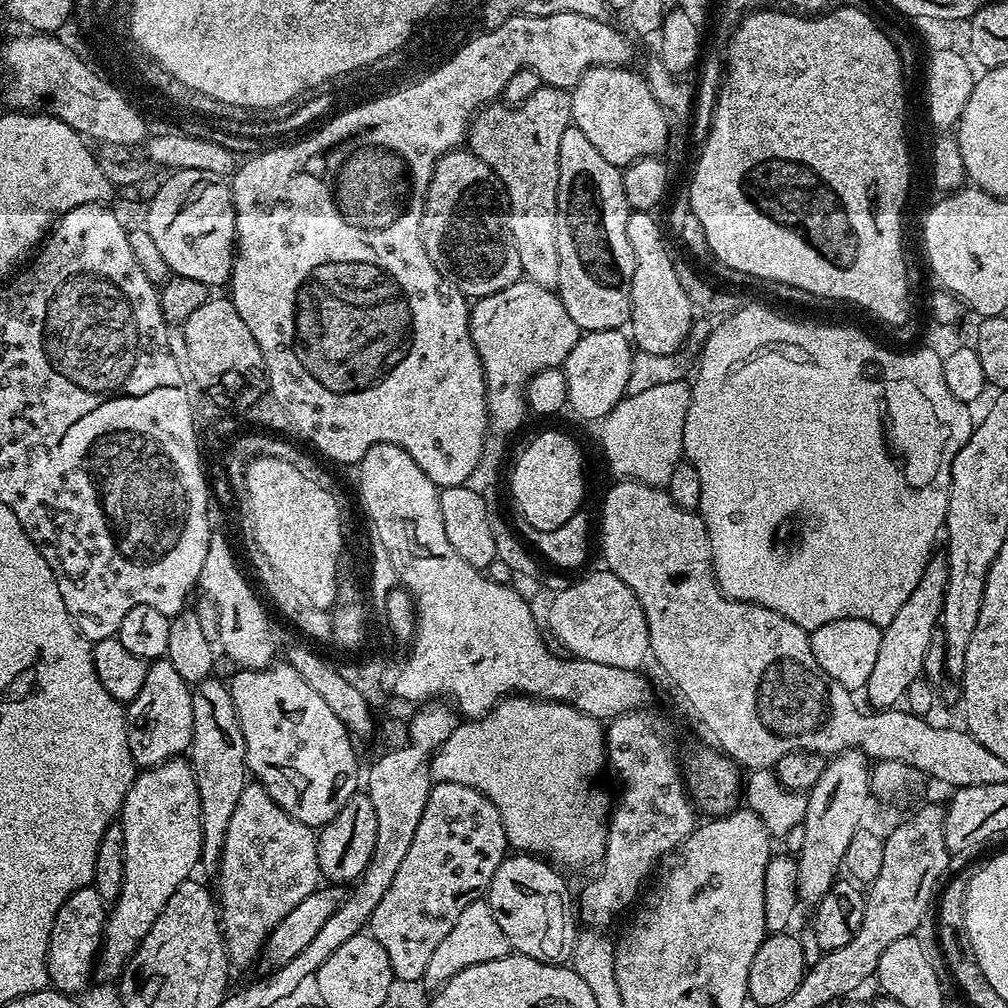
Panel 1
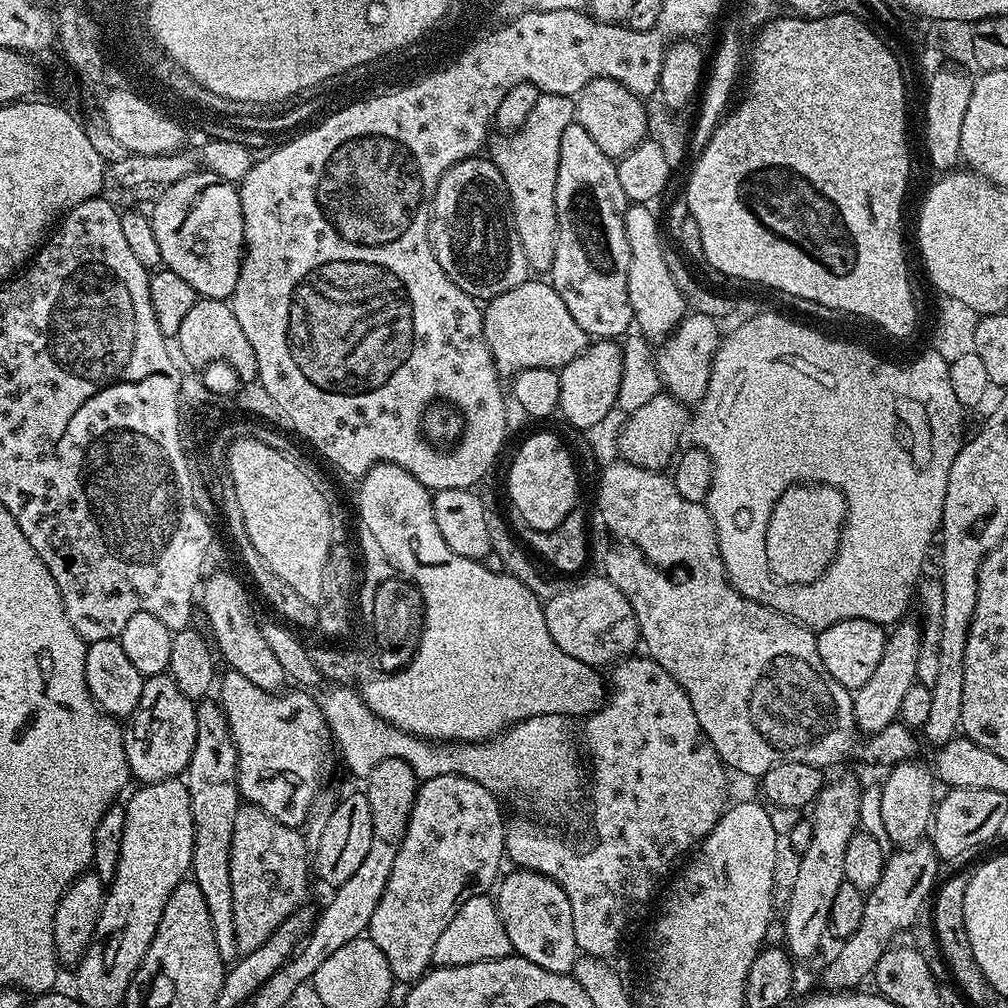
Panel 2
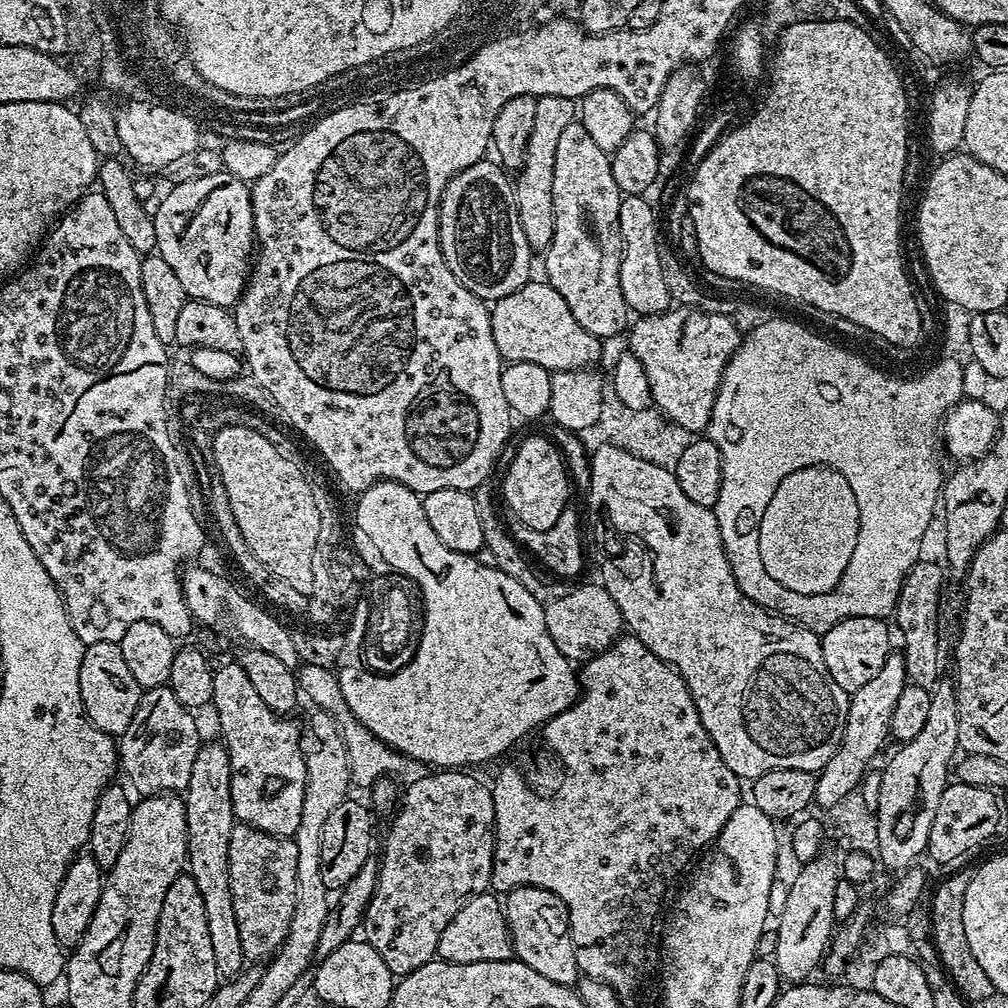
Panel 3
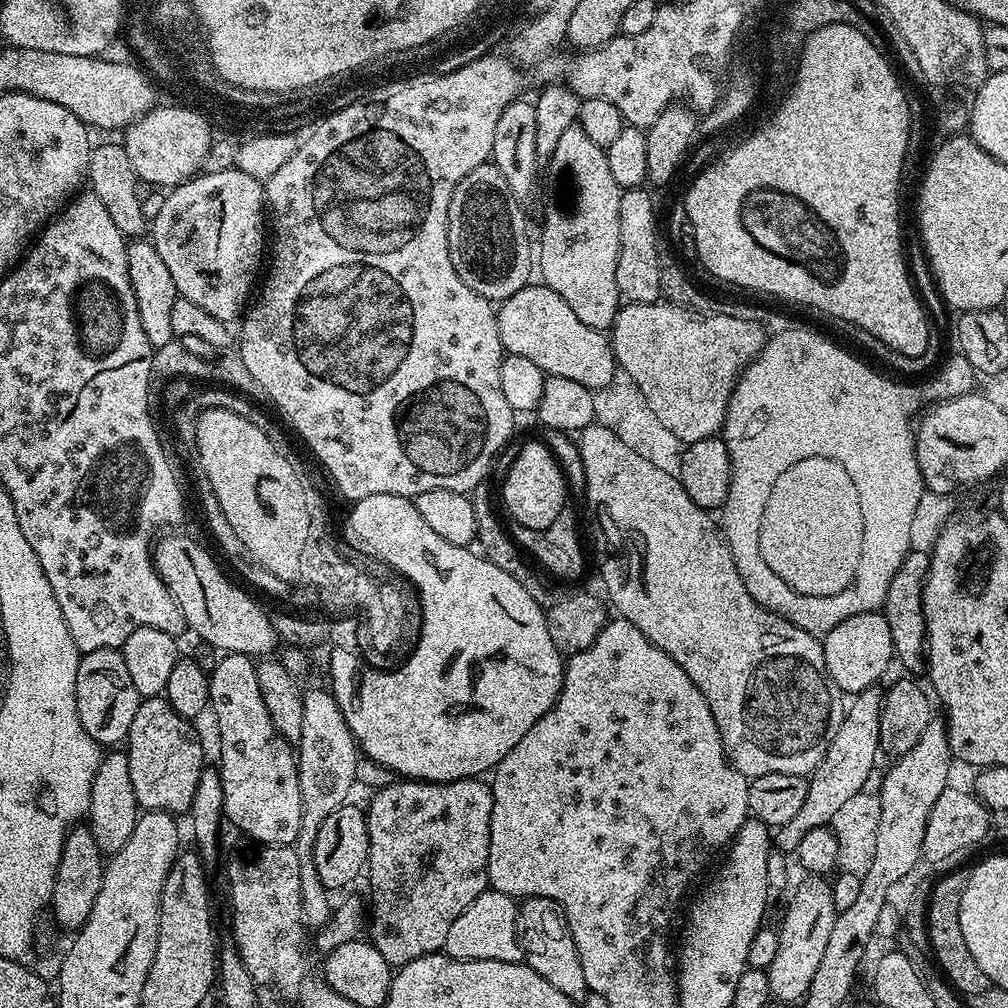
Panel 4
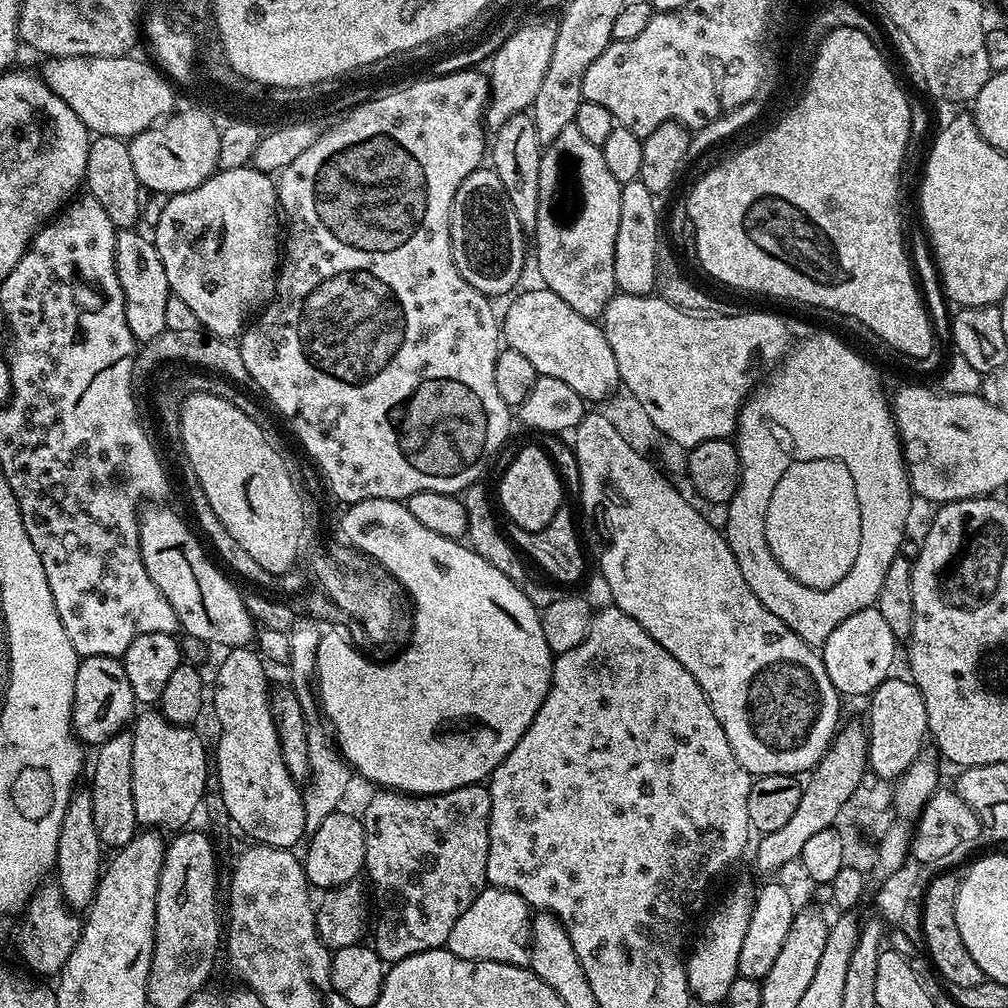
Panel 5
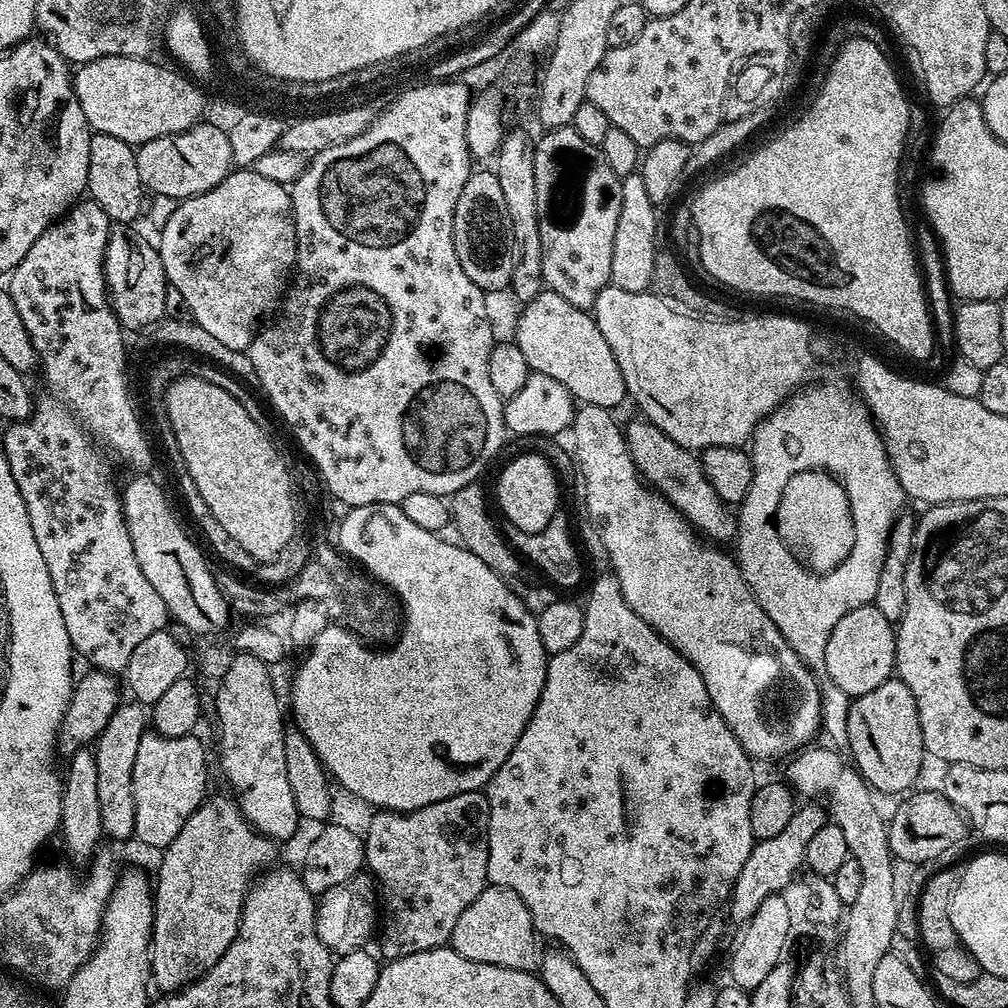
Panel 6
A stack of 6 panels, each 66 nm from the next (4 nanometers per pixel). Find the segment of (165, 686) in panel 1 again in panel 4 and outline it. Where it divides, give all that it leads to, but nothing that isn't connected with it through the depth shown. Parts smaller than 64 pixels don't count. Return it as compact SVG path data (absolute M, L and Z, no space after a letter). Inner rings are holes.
M164 696L141 699L126 741L130 782L134 782L136 803L141 809L173 814L191 809L198 778L206 767L204 748L192 724L189 717L178 715Z

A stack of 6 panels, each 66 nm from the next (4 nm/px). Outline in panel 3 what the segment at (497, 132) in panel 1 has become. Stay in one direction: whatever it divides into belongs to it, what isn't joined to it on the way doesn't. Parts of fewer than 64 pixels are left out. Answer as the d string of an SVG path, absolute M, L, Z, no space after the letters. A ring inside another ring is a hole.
M541 96L538 99L538 114L534 118L534 130L530 130L530 142L526 146L524 164L515 177L516 205L526 242L533 250L547 250L554 238L554 153L558 150L558 138L566 126L574 123L578 116L577 101L557 96Z

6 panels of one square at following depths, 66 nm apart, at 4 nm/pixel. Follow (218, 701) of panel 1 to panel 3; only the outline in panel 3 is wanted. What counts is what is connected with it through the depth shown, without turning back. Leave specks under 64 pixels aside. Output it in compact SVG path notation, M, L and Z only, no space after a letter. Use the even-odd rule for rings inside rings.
M201 743L198 758L194 758L194 770L190 770L190 782L182 793L188 831L186 872L194 878L198 894L202 894L210 946L214 950L214 966L224 982L233 980L246 967L238 918L234 915L234 894L230 894L230 834L238 823L230 798L231 773L230 754L223 743Z

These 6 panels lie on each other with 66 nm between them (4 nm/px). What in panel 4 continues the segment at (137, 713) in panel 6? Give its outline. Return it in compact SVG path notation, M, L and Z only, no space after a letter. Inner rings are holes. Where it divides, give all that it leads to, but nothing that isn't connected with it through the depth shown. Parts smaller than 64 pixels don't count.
M124 750L105 751L94 774L86 813L86 826L91 830L94 842L98 842L98 850L108 858L117 856L122 846L130 842L130 834L134 834L137 819L138 805L134 794L134 782L130 782L128 753Z

